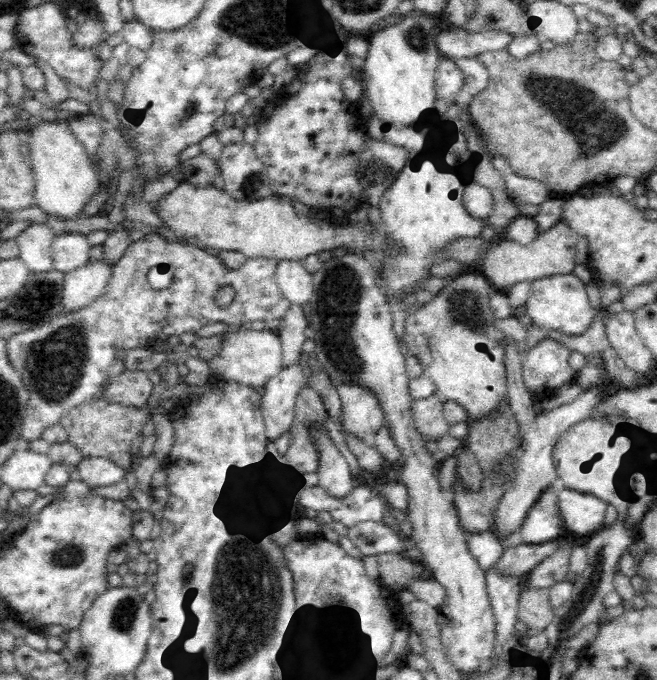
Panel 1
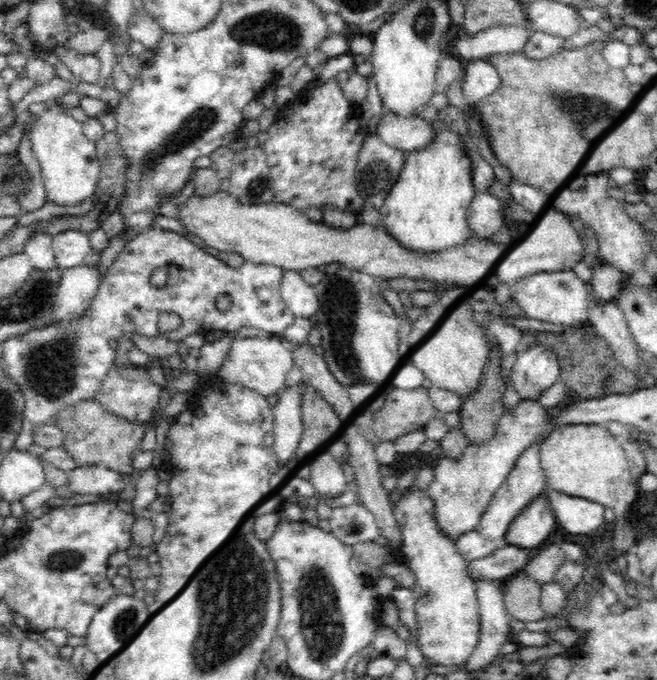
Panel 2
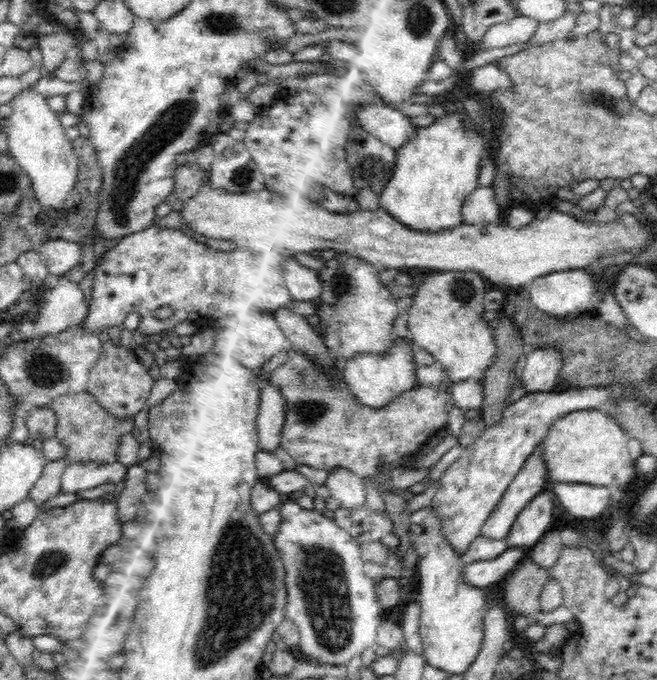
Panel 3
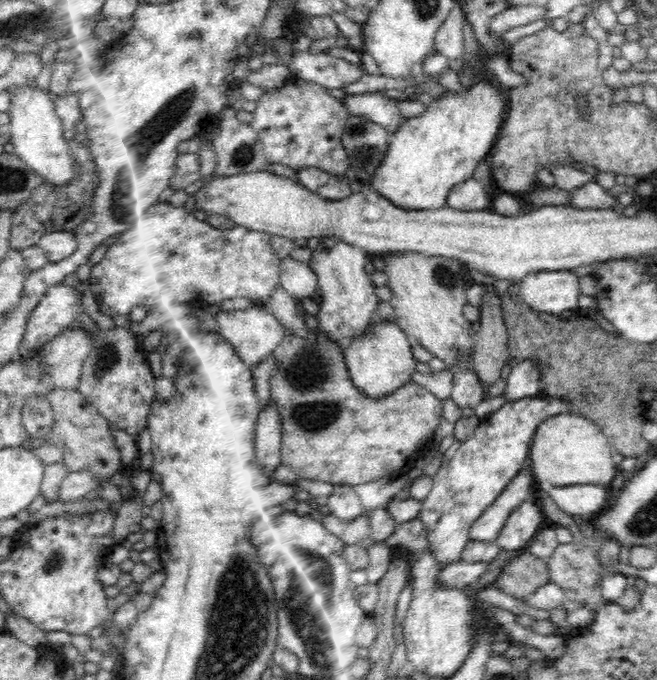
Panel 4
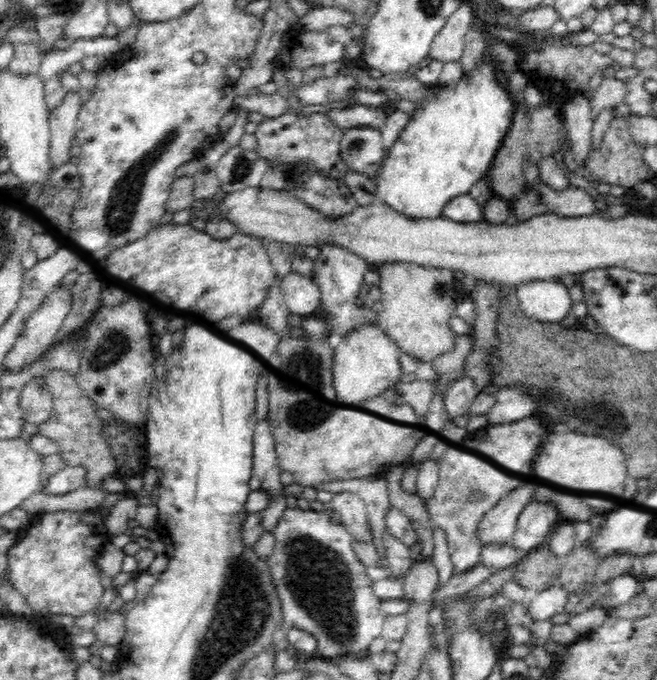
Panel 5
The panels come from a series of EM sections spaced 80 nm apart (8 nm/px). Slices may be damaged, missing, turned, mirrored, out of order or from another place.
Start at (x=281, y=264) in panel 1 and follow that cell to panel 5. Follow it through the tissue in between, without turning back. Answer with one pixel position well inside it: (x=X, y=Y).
(x=302, y=295)

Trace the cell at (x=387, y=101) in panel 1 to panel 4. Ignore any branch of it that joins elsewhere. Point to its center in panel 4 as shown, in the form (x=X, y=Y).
(x=403, y=32)

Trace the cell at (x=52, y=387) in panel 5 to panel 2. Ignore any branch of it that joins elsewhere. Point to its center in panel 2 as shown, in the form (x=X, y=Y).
(x=94, y=436)

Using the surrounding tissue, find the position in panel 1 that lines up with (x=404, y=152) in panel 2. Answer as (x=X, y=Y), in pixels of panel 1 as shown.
(x=400, y=147)

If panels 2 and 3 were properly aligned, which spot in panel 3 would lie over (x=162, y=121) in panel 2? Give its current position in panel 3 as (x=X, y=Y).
(x=140, y=118)

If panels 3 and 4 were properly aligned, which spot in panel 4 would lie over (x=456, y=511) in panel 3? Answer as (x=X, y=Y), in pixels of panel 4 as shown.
(x=450, y=513)

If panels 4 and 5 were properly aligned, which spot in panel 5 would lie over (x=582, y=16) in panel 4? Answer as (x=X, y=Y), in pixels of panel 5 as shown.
(x=582, y=28)

